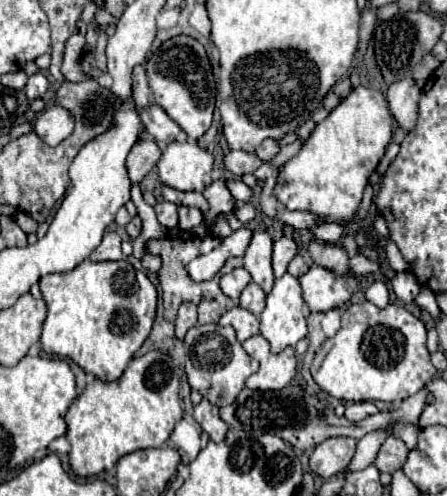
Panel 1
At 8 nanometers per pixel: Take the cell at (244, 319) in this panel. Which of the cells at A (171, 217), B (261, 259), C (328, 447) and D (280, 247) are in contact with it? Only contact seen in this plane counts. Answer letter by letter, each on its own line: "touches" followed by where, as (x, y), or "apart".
A: apart
B: apart
C: apart
D: apart

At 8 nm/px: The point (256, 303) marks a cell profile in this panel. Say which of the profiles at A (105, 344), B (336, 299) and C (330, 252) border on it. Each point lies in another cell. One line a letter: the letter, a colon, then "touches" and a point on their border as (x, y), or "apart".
A: apart
B: apart
C: apart

